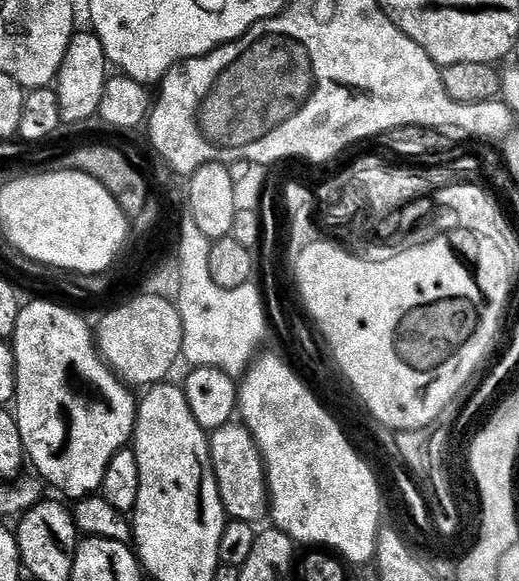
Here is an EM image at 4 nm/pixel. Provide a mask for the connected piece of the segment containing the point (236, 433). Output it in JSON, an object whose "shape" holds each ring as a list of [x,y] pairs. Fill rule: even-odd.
{"shape":[[[228,423],[214,430],[210,438],[211,458],[224,507],[234,520],[258,523],[269,513],[269,484],[263,454],[259,452],[254,435],[242,423]]]}

